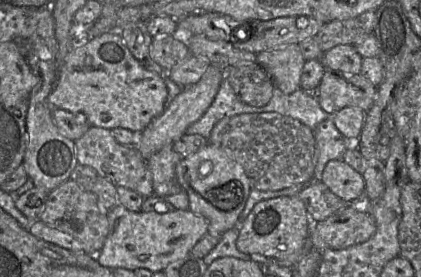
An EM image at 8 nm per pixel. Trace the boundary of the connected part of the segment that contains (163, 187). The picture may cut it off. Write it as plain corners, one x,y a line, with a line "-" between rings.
167,146
148,161
148,169
153,178
154,196
164,198
183,191
176,177
176,166
182,159
181,154

